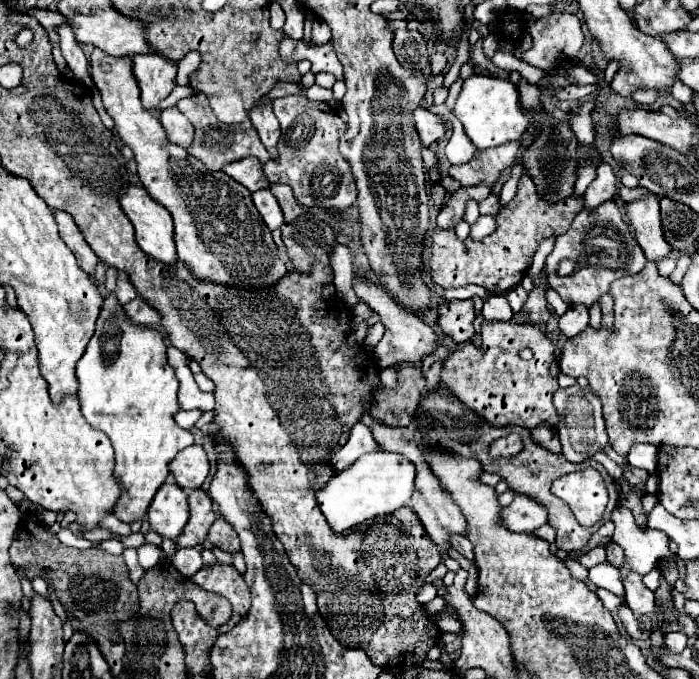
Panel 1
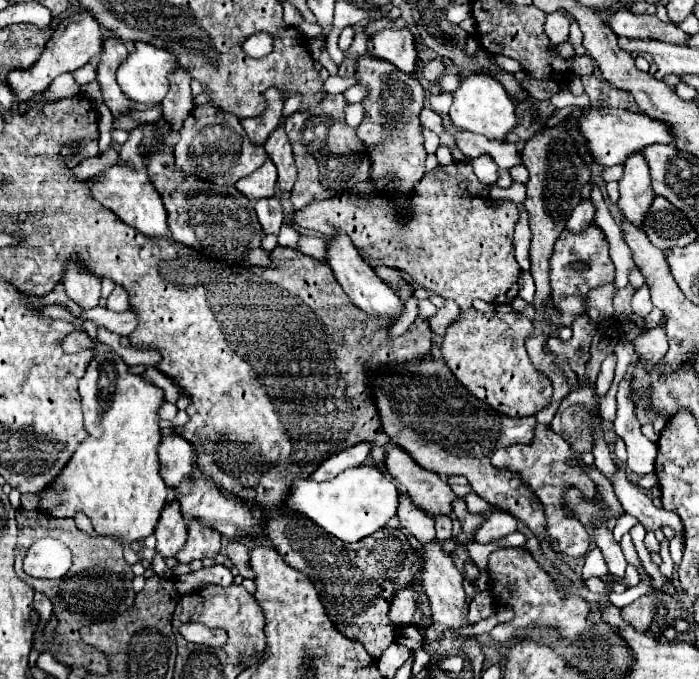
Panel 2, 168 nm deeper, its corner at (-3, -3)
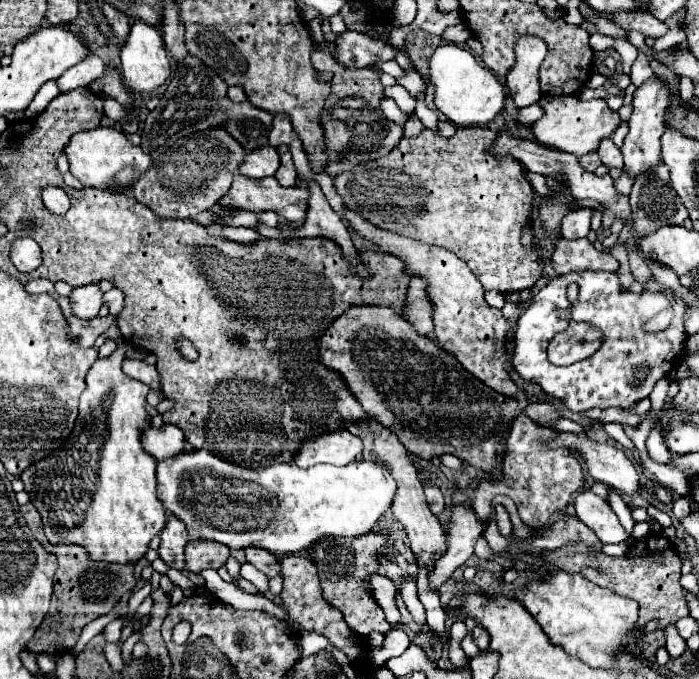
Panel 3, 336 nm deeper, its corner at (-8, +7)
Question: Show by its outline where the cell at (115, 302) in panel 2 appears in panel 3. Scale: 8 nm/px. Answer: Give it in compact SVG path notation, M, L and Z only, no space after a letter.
M112 288L102 298L104 298L104 304L108 304L110 314L120 314L122 312L122 308L124 308L124 292L120 288Z

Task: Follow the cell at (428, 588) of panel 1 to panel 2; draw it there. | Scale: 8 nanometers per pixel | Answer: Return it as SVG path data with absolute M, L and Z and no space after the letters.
M399 590L391 598L391 608L389 608L389 620L395 626L405 626L409 624L411 616L417 610L417 594L413 590Z

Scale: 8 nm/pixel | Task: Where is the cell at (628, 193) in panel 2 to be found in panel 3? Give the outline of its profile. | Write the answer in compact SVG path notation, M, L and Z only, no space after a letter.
M650 78L640 88L636 88L632 106L634 106L634 112L630 116L628 134L626 134L620 150L624 154L624 172L636 180L640 174L654 170L654 166L658 166L658 162L660 162L660 136L664 134L668 92L664 92L664 86L660 86L660 82L656 82L656 78Z

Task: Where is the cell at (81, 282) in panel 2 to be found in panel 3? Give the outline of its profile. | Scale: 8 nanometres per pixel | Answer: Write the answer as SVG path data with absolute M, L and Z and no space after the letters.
M98 284L78 286L70 294L70 302L72 302L72 312L78 318L84 318L84 320L94 318L102 306L102 290Z

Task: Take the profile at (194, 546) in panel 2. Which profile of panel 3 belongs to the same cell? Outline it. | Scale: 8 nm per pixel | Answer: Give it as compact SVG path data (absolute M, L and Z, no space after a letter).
M194 540L188 542L184 558L186 566L192 572L200 572L204 568L220 568L230 556L230 548L218 542L208 542L208 540Z

